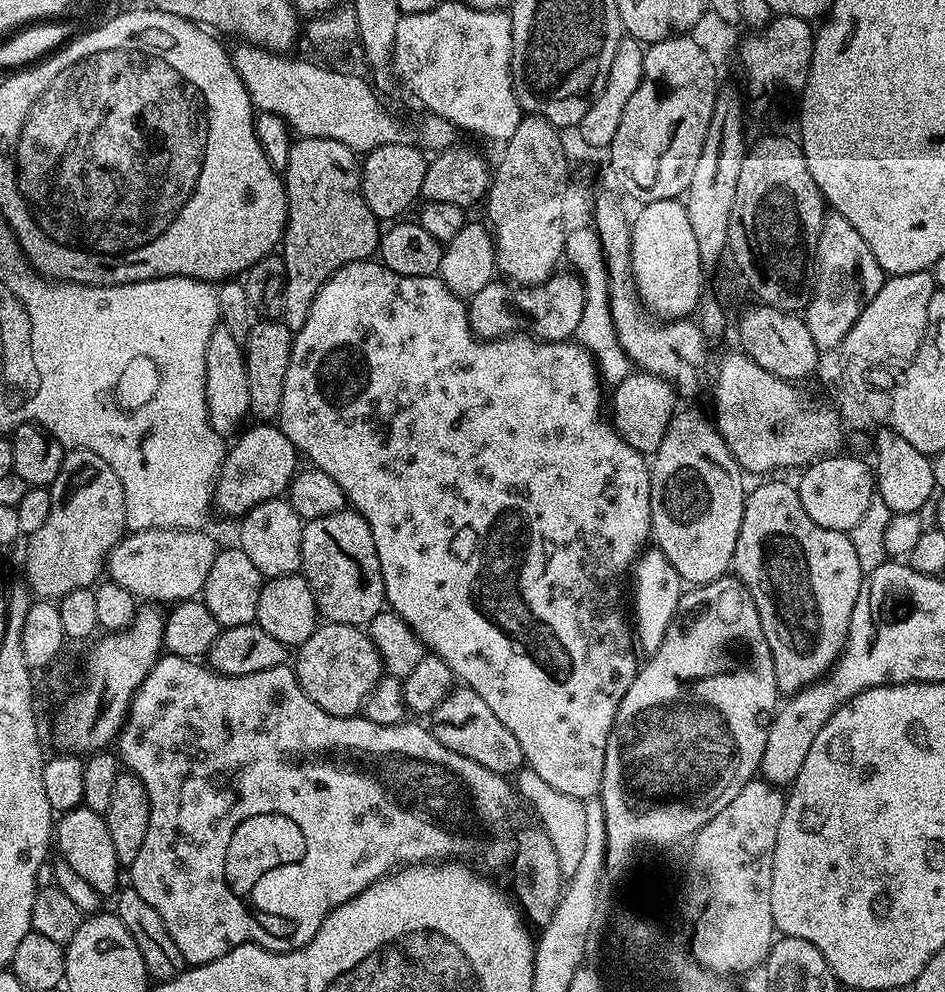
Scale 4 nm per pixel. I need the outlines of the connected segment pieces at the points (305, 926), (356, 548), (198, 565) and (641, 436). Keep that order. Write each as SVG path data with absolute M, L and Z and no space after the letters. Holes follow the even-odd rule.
M171 654L161 655L160 661L146 674L140 689L134 694L132 705L128 707L128 716L124 719L118 737L118 759L127 771L133 772L146 786L146 794L150 798L150 826L146 826L146 838L142 841L142 850L138 850L138 858L130 866L132 880L130 886L158 914L162 914L162 922L166 922L166 930L170 930L170 938L174 938L178 951L182 953L185 965L209 964L231 948L243 944L257 944L268 948L271 952L292 952L309 944L318 934L322 922L332 909L350 902L362 890L366 890L375 880L381 880L389 872L410 864L425 862L444 862L449 858L459 858L464 862L484 868L496 868L500 864L500 828L504 828L512 820L516 812L517 793L513 785L497 772L486 770L486 766L478 766L478 762L470 762L470 758L462 758L462 754L454 754L454 750L446 750L442 742L438 742L435 731L423 728L423 723L405 722L402 724L379 724L365 720L363 715L335 716L326 714L322 706L310 702L298 682L295 671L285 666L274 670L258 670L258 674L242 674L241 676L223 676L214 672L203 663L187 660ZM254 818L284 818L298 826L302 832L304 860L294 864L292 868L280 868L272 872L272 938L254 936L254 926L250 924L244 906L236 898L236 888L228 878L228 858L222 862L222 854L226 850L232 828L238 820L254 820Z
M345 510L307 521L302 530L300 566L314 594L316 611L327 623L367 626L379 612L385 611L384 579L378 562L378 550L374 546L374 534L370 534L370 526L359 512Z
M151 528L141 532L129 531L117 542L107 556L106 572L111 583L130 590L130 594L144 602L179 602L199 597L204 591L204 583L214 564L218 545L208 530L195 528Z
M636 370L621 384L615 385L613 392L616 393L612 396L610 420L616 431L634 450L655 454L658 446L662 446L662 438L677 407L675 404L676 400L678 401L678 393L672 383L660 376L649 376L646 372Z

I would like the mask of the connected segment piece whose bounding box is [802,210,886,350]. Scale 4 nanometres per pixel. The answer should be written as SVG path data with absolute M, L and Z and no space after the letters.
M825 211L822 234L818 234L816 247L812 297L802 312L806 330L810 332L817 349L839 349L862 314L865 303L878 294L885 279L886 273L878 266L874 254L870 254L870 246L866 246L862 234L858 234L858 230L854 230L854 226L850 226L842 214Z

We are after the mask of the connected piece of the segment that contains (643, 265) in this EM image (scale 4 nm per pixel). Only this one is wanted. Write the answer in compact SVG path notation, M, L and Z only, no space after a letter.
M659 200L641 207L632 225L632 276L645 308L664 320L683 320L697 311L705 269L700 267L698 242L684 200Z

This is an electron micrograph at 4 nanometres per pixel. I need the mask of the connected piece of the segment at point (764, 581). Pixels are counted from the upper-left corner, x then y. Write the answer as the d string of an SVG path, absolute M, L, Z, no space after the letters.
M768 478L765 484L749 491L744 497L742 526L736 549L732 555L735 575L748 587L750 598L762 622L764 641L770 646L774 664L774 678L781 693L791 694L827 676L836 659L844 651L850 630L850 614L858 602L860 587L864 585L864 567L854 554L854 542L847 532L826 530L806 514L795 483Z

